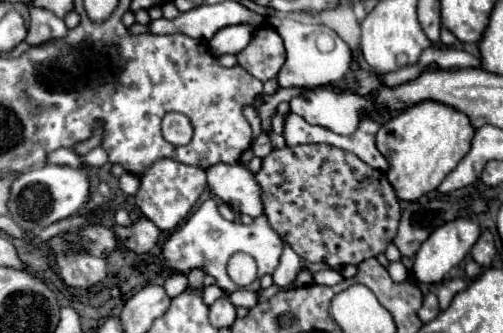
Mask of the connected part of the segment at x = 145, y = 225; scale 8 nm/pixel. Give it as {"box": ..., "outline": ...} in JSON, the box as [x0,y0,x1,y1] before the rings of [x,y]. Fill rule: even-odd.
{"box":[113,216,160,254],"outline":[[[142,216],[130,228],[122,228],[122,226],[115,225],[113,231],[124,242],[124,246],[128,250],[136,252],[136,254],[150,252],[156,246],[158,236],[160,236],[160,230],[146,216]]]}

